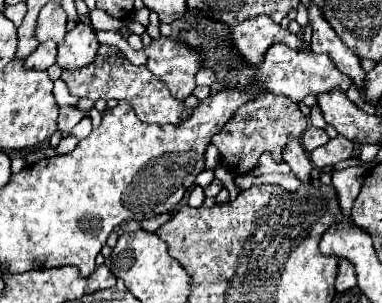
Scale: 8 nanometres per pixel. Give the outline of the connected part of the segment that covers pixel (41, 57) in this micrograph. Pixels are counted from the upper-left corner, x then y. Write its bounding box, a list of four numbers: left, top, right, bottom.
[23,41,57,69]

